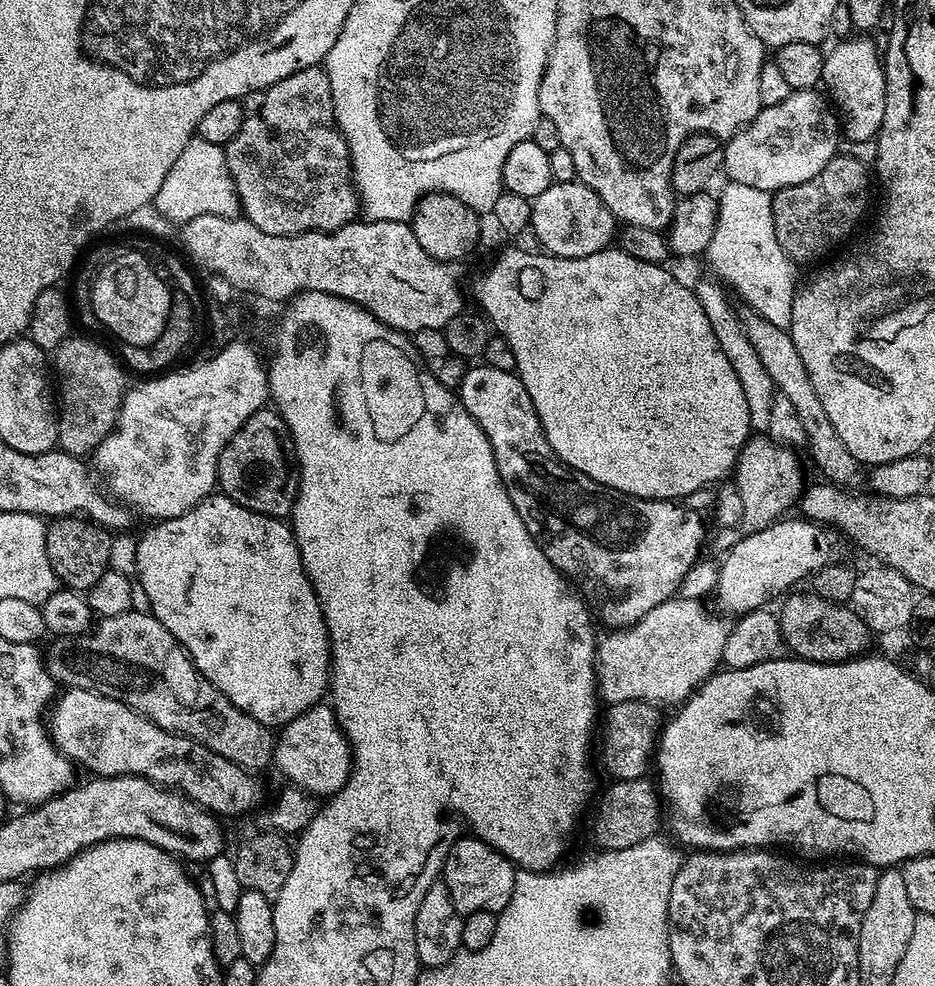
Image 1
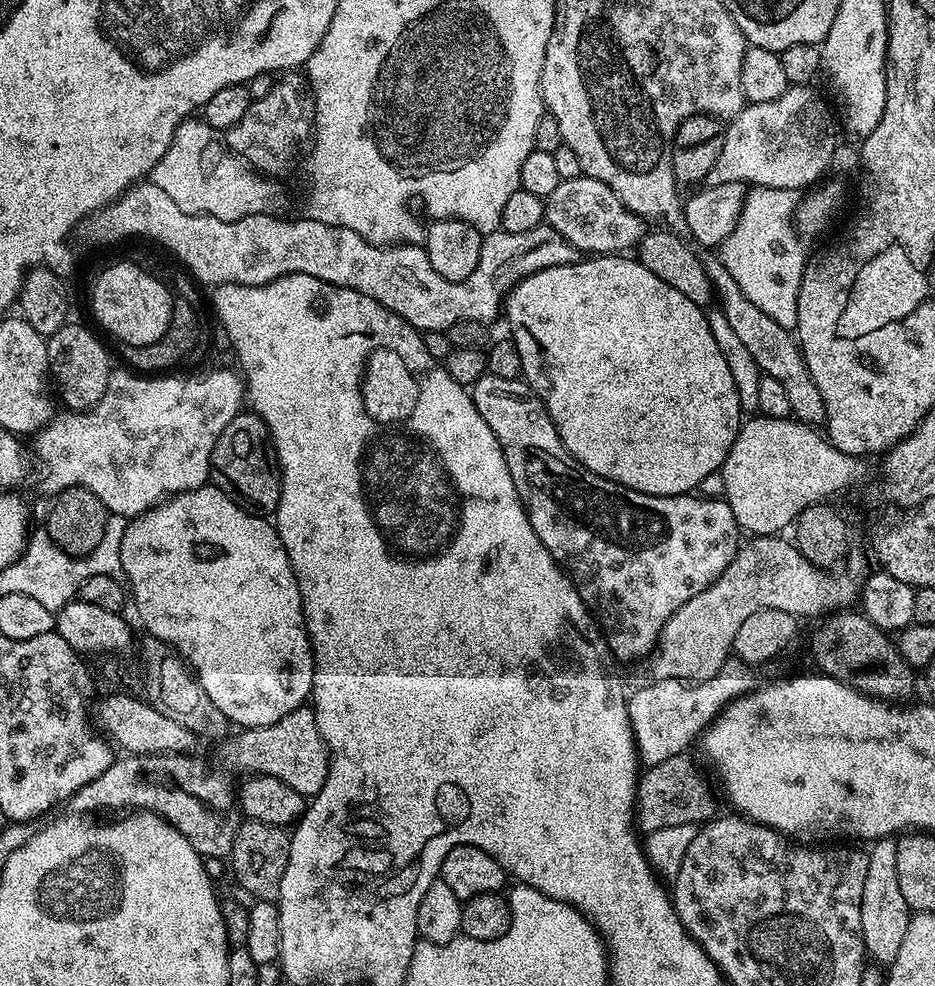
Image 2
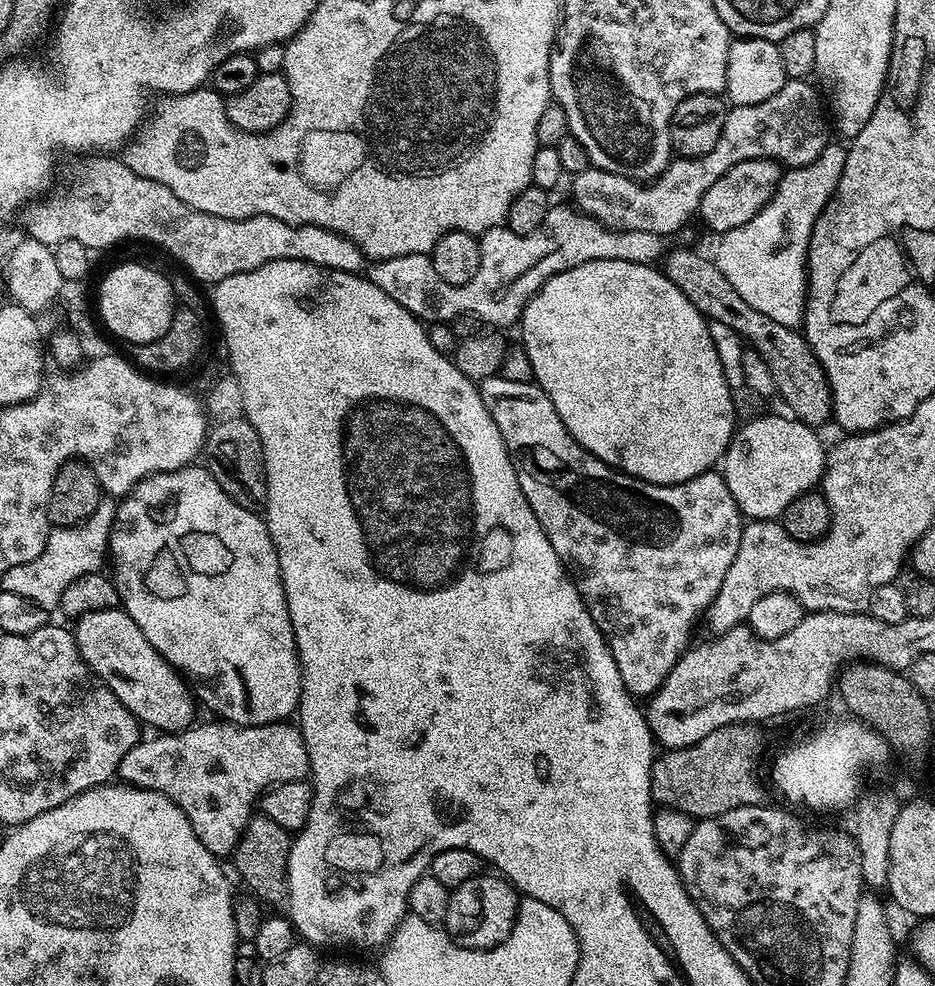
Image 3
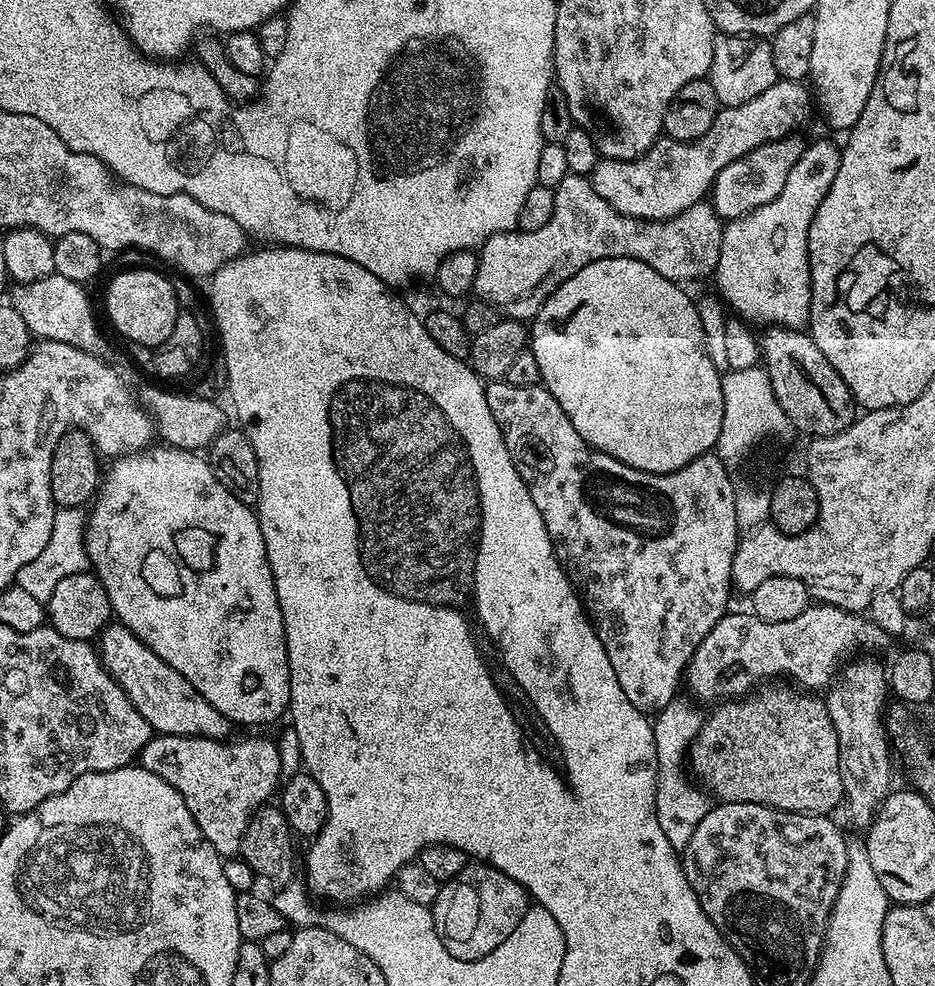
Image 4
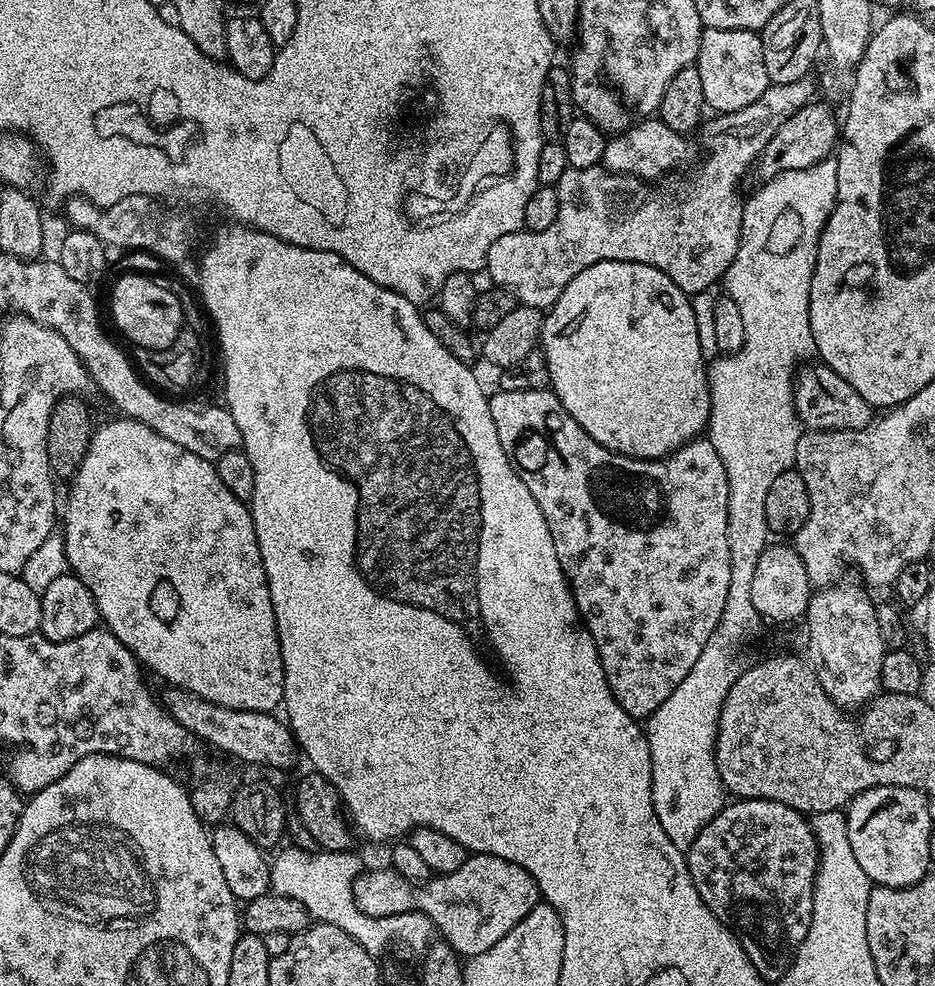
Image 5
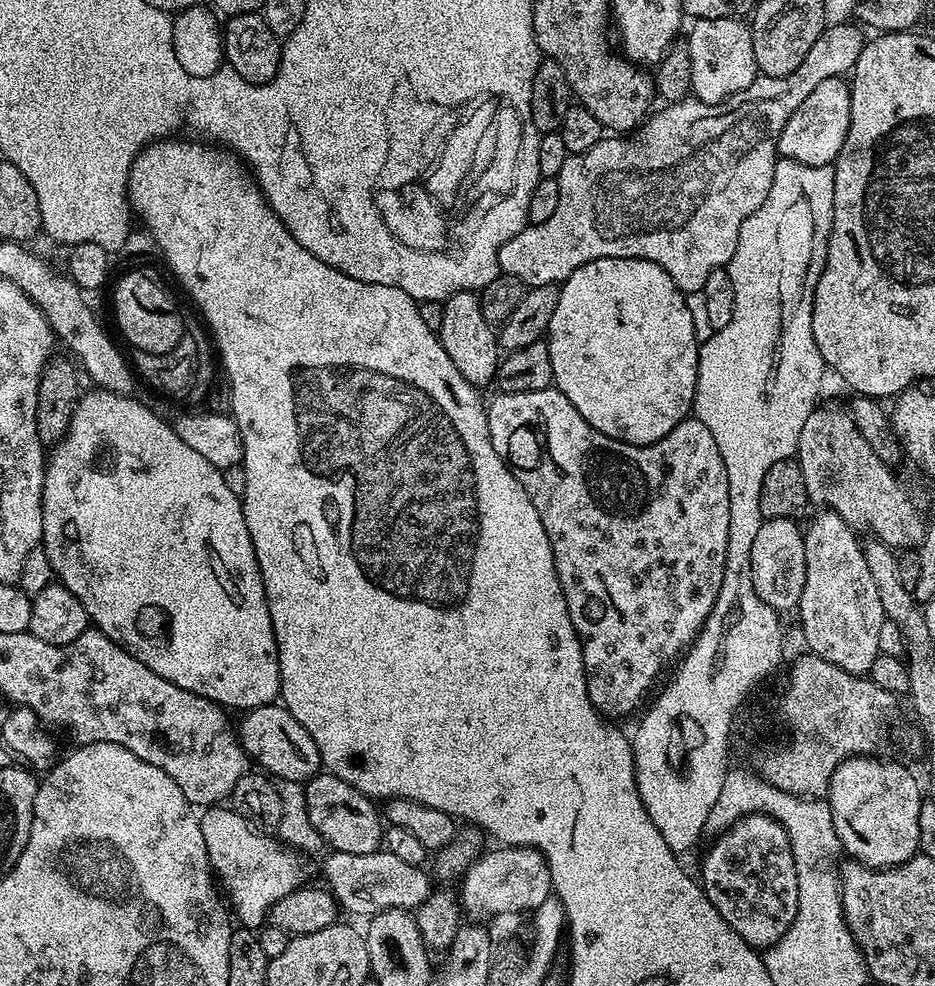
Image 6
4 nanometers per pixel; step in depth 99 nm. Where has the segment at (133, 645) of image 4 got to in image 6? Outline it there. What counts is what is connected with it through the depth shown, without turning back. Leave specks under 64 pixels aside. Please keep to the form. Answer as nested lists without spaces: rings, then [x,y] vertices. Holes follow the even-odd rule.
[[[273,702],[249,708],[241,716],[244,717],[240,724],[238,720],[240,745],[249,761],[263,769],[269,777],[304,784],[321,771],[320,755],[318,746],[314,746],[314,738],[306,734],[306,726],[302,726],[302,722],[298,722],[298,718],[294,718],[294,714],[290,714],[283,703]]]

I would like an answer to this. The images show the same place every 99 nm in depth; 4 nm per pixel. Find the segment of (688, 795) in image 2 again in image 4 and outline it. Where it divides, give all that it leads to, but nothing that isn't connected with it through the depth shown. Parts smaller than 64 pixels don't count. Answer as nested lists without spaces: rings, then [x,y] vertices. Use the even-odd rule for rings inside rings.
[[[776,682],[743,698],[729,698],[717,703],[709,711],[713,712],[707,713],[704,725],[688,749],[686,764],[691,775],[717,801],[726,804],[761,804],[783,812],[832,814],[844,800],[838,770],[838,734],[834,722],[830,722],[827,703],[816,696],[819,695]]]

